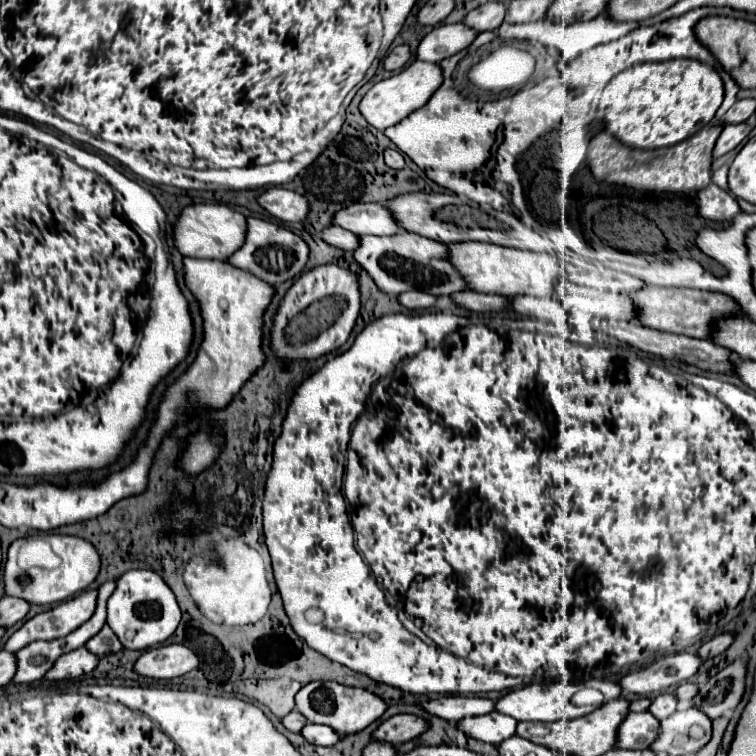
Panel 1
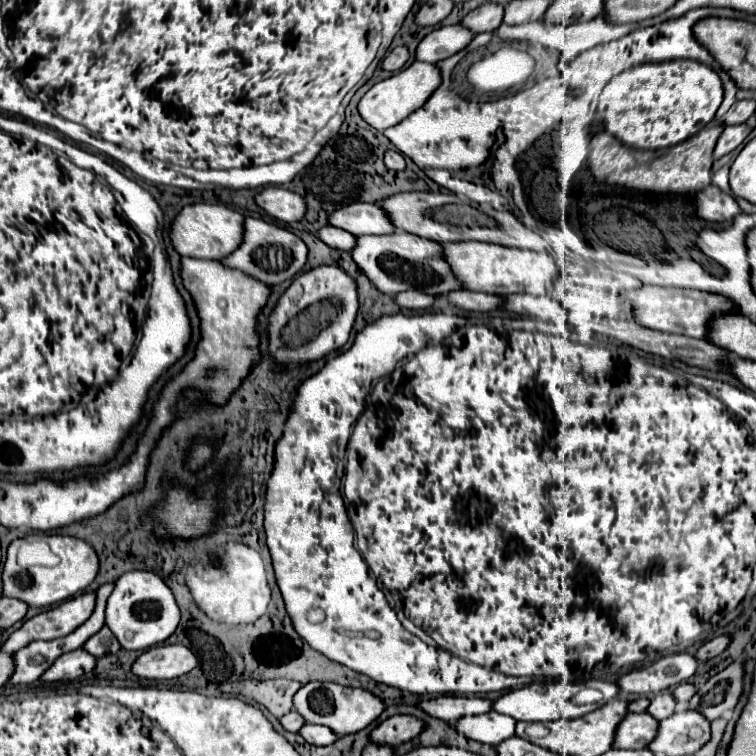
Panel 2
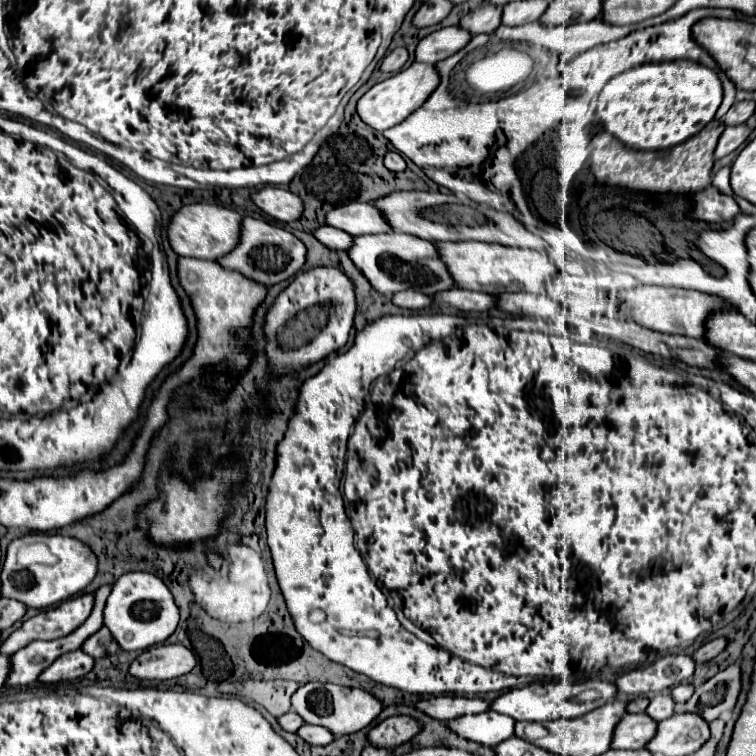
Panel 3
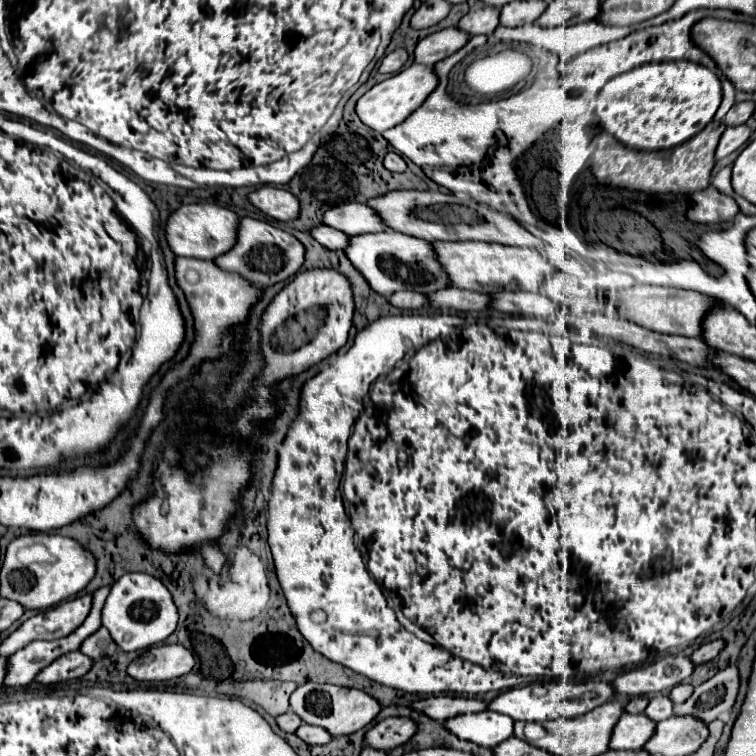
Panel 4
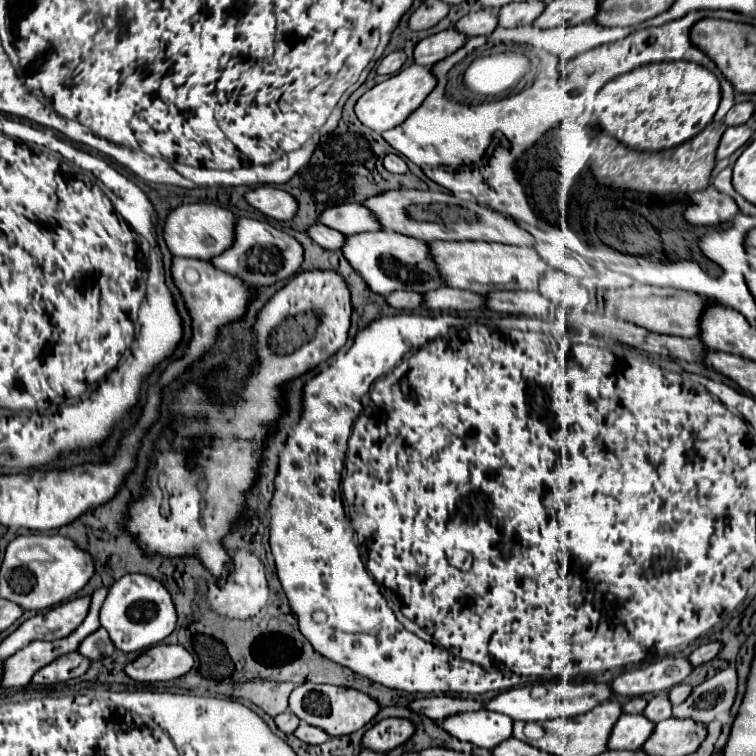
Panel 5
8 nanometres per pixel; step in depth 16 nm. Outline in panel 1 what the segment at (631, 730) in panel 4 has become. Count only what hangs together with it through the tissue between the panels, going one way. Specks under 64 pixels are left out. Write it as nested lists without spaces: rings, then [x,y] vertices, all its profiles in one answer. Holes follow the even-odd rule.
[[[630,712],[624,724],[620,724],[620,740],[616,740],[616,746],[630,750],[648,748],[656,740],[658,730],[660,722],[650,712]]]

